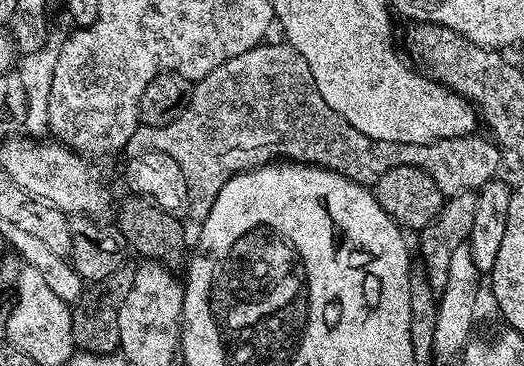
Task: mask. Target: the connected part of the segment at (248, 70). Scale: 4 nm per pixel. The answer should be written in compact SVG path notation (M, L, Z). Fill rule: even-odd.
M260 44L252 50L241 52L225 64L213 68L204 78L194 83L189 100L189 108L173 120L173 124L165 124L161 128L140 126L135 129L131 139L127 141L125 150L128 155L139 154L143 150L165 152L177 160L181 167L181 176L185 176L187 185L187 205L189 214L202 224L213 208L213 200L225 188L225 184L234 174L242 174L244 170L255 170L258 166L274 164L280 160L305 162L324 170L332 170L349 180L359 182L368 188L374 187L375 181L389 168L398 166L416 166L429 176L433 176L433 184L441 188L444 196L460 194L474 190L478 192L485 183L492 181L499 170L499 154L501 150L490 137L467 135L464 138L450 138L440 142L431 142L428 146L410 146L396 142L375 142L369 136L357 132L325 100L321 100L321 92L317 92L313 76L309 72L309 64L300 54L286 44L267 46Z

